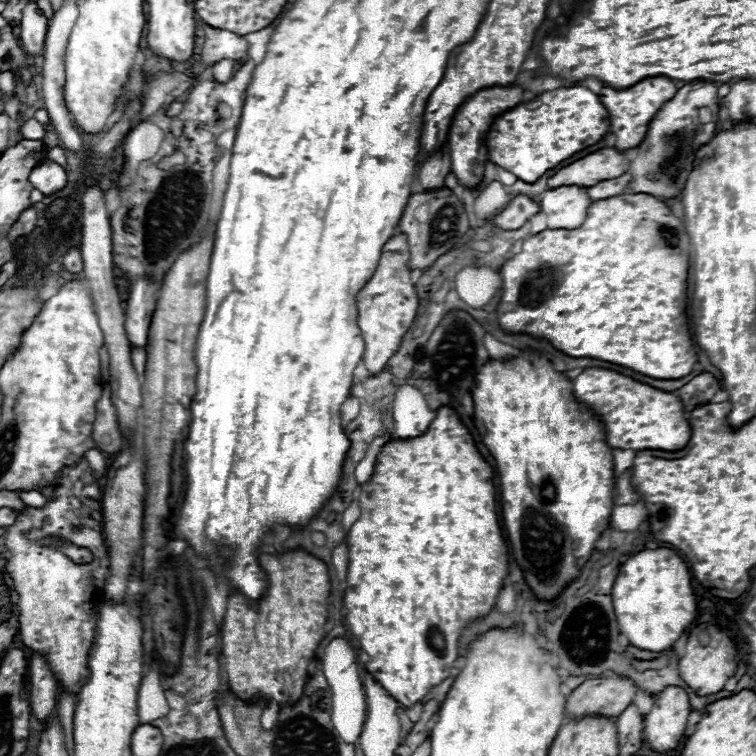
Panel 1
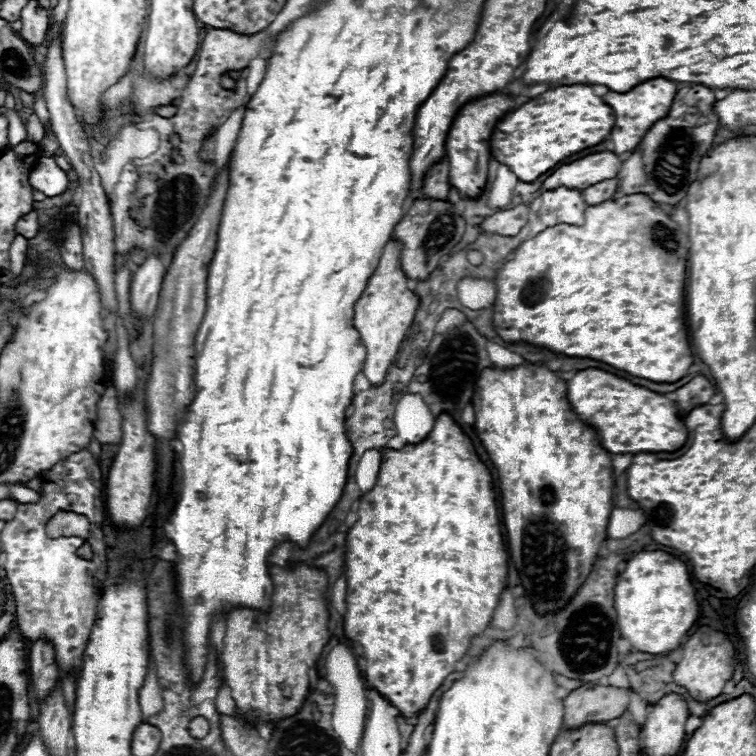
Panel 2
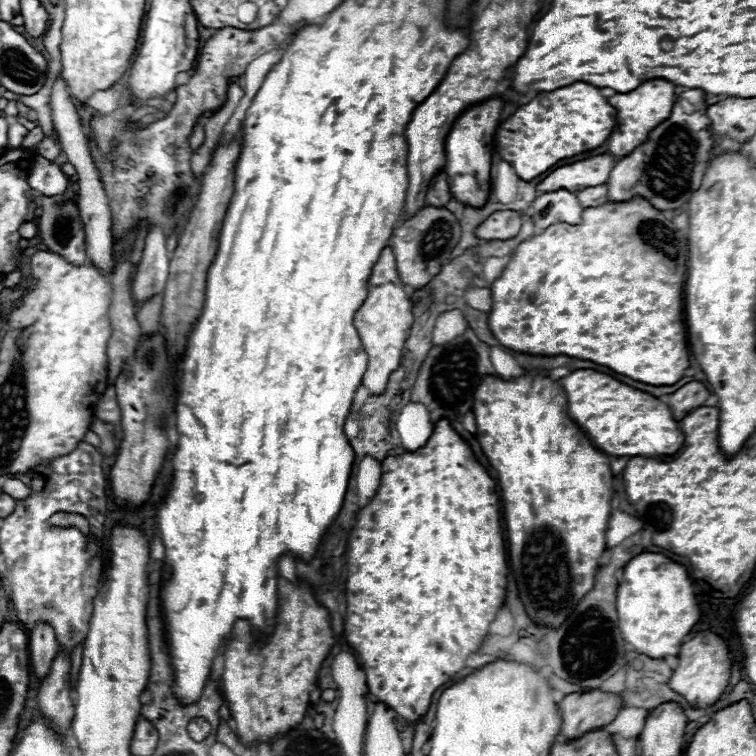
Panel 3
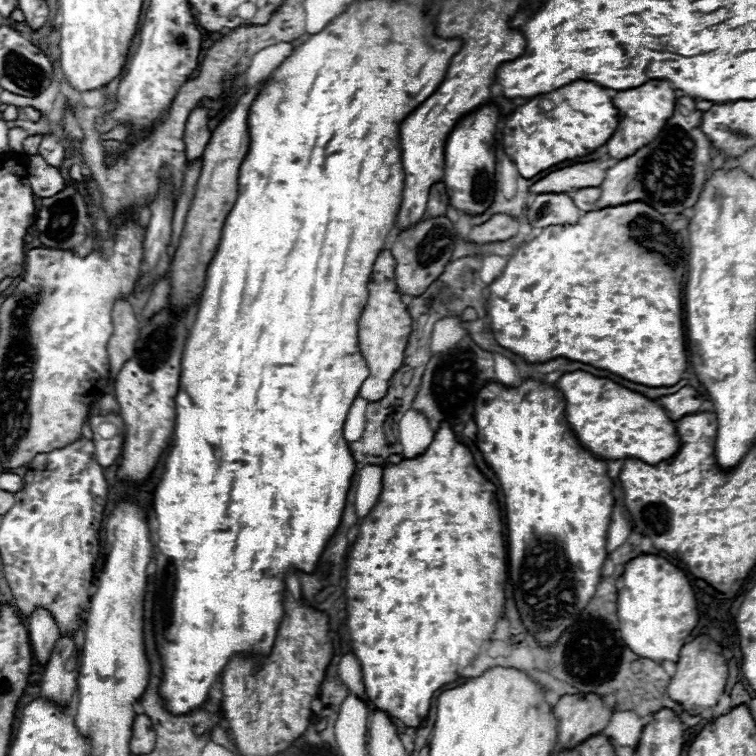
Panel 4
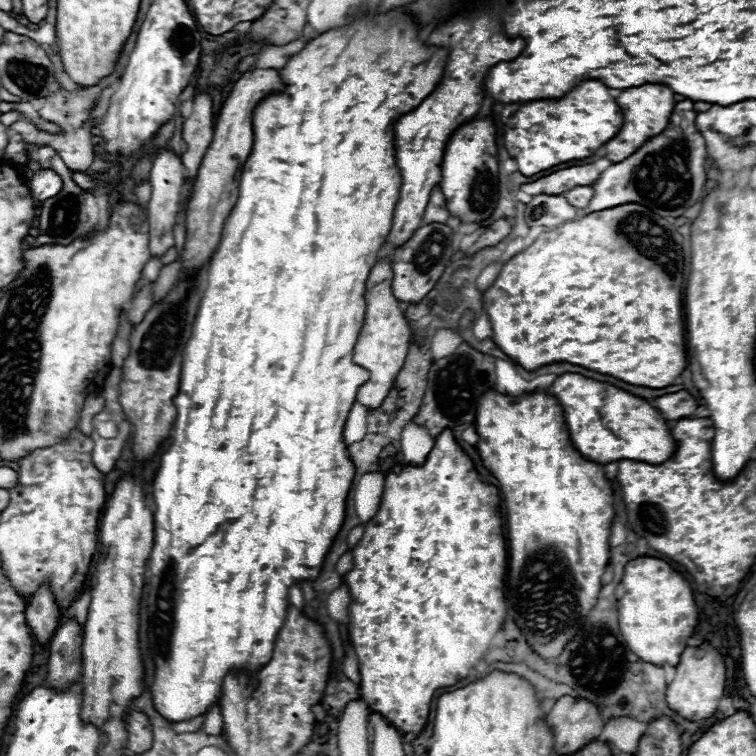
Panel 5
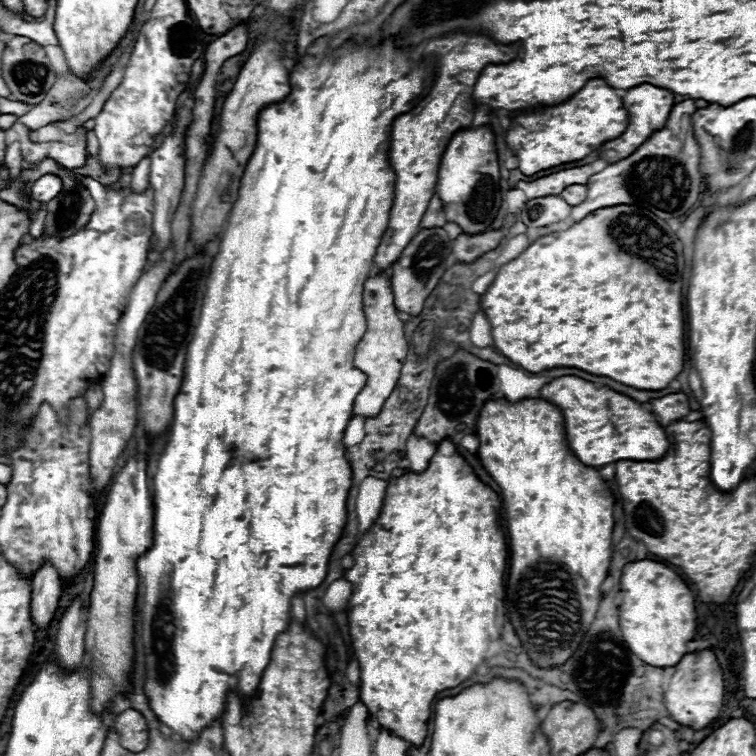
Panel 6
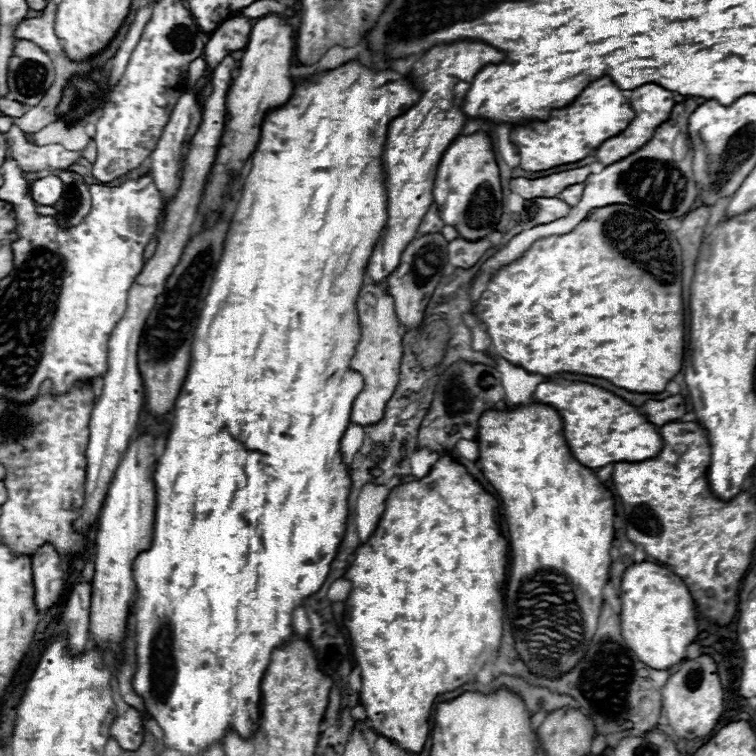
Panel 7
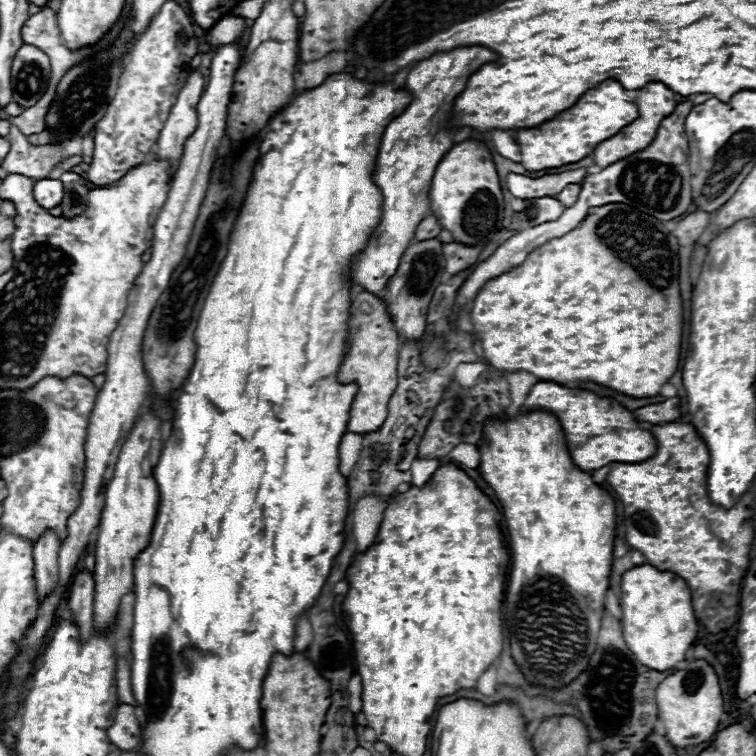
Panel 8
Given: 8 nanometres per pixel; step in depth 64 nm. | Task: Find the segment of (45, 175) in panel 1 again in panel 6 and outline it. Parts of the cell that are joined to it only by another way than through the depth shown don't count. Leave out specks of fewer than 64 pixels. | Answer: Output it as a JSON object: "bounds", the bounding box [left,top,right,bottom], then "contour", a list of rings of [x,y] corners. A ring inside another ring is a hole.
{"bounds":[30,174,62,204],"contour":[[[46,174],[42,178],[38,178],[32,188],[30,188],[30,196],[32,200],[38,200],[42,204],[50,202],[52,198],[56,198],[62,192],[62,180],[54,174]]]}

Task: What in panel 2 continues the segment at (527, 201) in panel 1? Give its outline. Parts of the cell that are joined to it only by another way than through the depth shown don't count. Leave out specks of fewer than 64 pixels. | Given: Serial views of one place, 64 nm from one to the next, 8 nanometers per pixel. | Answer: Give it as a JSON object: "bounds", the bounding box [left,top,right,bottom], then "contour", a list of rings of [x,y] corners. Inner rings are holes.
{"bounds":[478,206,530,236],"contour":[[[516,206],[510,210],[500,210],[492,216],[488,216],[478,228],[486,234],[498,234],[498,236],[516,236],[520,228],[528,222],[530,208],[528,206]]]}

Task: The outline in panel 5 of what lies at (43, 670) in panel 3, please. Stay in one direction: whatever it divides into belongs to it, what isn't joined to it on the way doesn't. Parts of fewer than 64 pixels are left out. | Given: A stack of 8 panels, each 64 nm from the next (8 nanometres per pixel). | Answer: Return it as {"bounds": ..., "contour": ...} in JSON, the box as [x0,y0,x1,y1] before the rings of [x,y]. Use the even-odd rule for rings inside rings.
{"bounds":[26,582,58,644],"contour":[[[48,582],[42,584],[30,598],[30,602],[32,604],[26,608],[28,626],[32,628],[34,638],[40,644],[46,644],[58,628],[58,606],[52,594],[52,586]]]}

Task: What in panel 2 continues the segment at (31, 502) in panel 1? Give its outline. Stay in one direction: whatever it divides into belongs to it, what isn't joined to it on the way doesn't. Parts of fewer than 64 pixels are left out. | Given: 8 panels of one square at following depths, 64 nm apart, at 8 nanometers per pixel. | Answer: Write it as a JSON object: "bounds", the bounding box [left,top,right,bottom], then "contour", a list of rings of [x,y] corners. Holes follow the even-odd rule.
{"bounds":[8,482,38,504],"contour":[[[18,482],[18,484],[8,484],[8,488],[10,488],[12,498],[18,500],[18,502],[22,502],[22,504],[28,504],[28,502],[36,502],[36,500],[38,500],[38,492],[26,488],[26,486],[20,484],[20,482]]]}

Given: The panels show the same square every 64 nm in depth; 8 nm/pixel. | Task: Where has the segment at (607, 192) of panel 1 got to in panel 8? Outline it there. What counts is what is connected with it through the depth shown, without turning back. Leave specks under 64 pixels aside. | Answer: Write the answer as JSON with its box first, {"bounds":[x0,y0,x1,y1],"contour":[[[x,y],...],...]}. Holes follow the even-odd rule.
{"bounds":[554,184,580,206],"contour":[[[568,184],[560,194],[556,194],[554,198],[556,200],[560,200],[564,206],[572,206],[574,202],[576,202],[576,198],[578,198],[578,194],[580,194],[580,184]]]}

